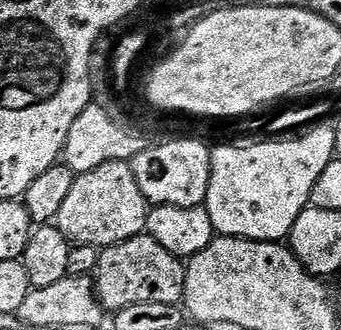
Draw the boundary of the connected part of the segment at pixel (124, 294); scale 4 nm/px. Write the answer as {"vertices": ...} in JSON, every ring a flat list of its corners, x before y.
{"vertices":[[142,234,104,249,91,279,102,309,116,314,127,306,139,306,139,302,180,305,185,298,185,270,182,257,163,250,155,238]]}

